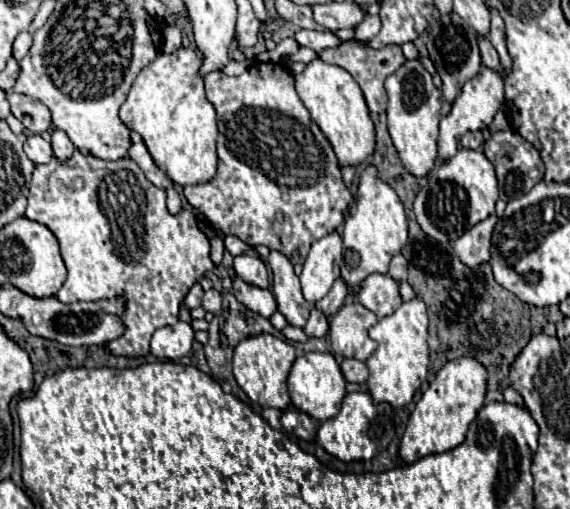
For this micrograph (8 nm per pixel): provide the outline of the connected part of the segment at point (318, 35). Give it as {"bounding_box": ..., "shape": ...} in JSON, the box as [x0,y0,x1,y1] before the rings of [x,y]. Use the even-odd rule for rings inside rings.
{"bounding_box":[295,30,339,52],"shape":[[[299,30],[295,34],[295,40],[301,44],[301,46],[309,46],[313,48],[315,52],[321,52],[323,48],[333,48],[333,46],[339,46],[339,38],[335,38],[331,32],[323,32],[323,30]]]}

